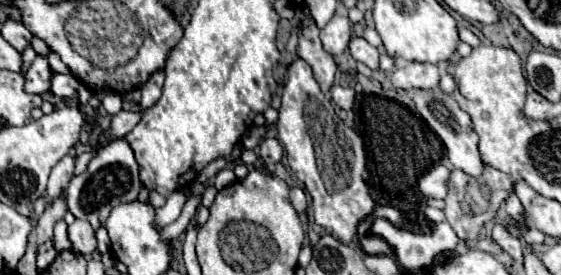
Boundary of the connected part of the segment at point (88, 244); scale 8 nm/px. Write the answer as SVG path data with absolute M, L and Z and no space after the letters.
M76 219L70 227L68 227L68 235L70 235L70 241L72 241L72 249L80 255L86 255L90 257L94 251L96 251L96 235L94 235L94 229L90 227L88 221L80 221Z

